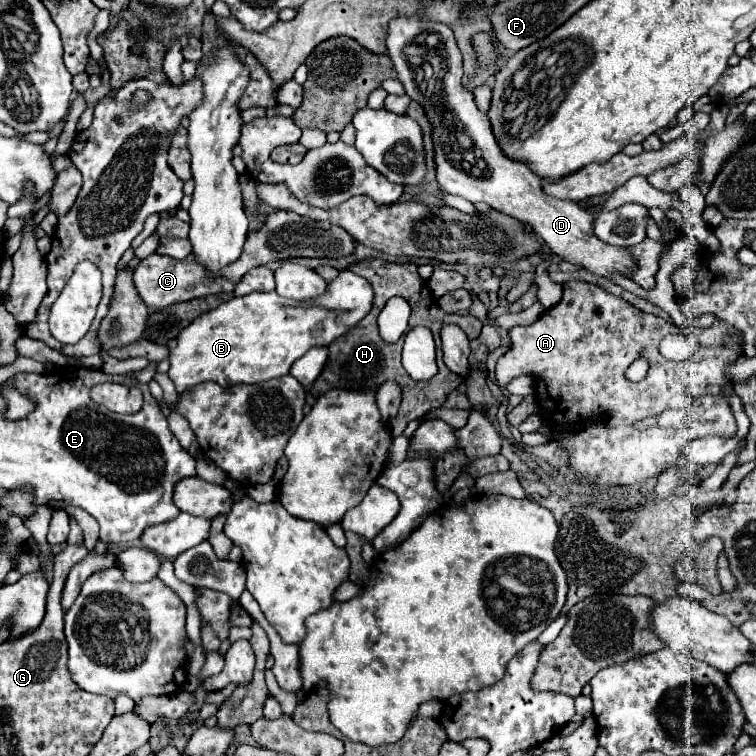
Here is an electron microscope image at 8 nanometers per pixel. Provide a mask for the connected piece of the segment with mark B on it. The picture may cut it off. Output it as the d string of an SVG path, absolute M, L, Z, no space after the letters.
M340 271L340 275L330 281L326 293L308 305L288 305L276 291L270 293L248 293L244 297L234 297L214 311L200 315L188 329L182 329L176 337L176 345L170 349L170 379L176 385L176 393L184 393L200 383L214 381L222 387L232 385L252 385L260 381L268 381L280 375L286 375L296 359L300 359L310 347L326 347L336 337L344 335L350 327L362 321L372 309L372 287L366 279L352 271Z

